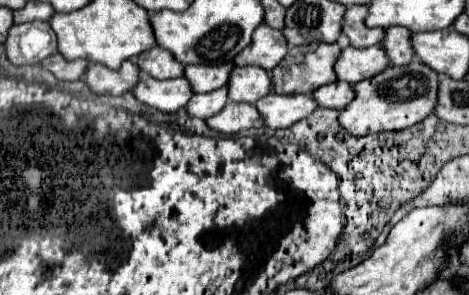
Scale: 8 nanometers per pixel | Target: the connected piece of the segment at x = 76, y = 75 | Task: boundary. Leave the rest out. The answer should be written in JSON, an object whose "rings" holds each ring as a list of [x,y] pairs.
{"rings":[[[53,53],[41,65],[61,81],[77,81],[83,77],[83,69],[87,69],[89,61],[67,61],[61,53]]]}

